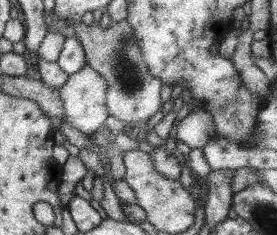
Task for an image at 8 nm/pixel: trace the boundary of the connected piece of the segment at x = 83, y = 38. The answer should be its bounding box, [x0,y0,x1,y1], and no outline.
[66,19,166,131]

